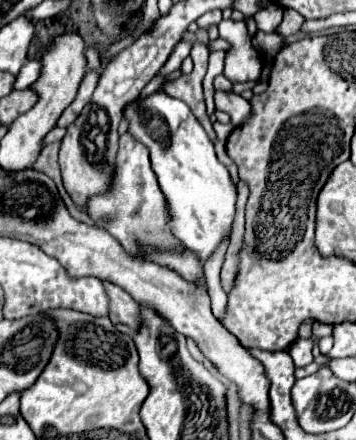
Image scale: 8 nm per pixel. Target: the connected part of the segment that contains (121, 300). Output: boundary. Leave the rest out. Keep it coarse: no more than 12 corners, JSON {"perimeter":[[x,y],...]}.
{"perimeter":[[103,284],[111,302],[109,320],[137,332],[141,314],[123,288]]}

